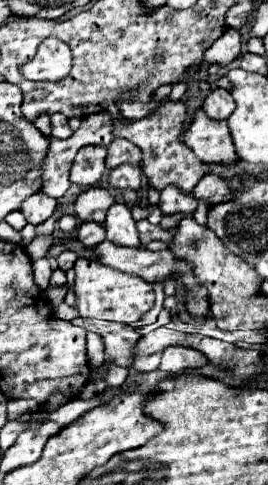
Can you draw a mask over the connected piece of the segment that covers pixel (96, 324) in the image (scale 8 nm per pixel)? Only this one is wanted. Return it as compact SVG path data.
M74 318L72 326L80 326L90 332L98 332L106 346L106 360L118 366L128 366L132 362L132 348L140 340L134 326L126 326L120 322L102 322L102 320L86 320Z

